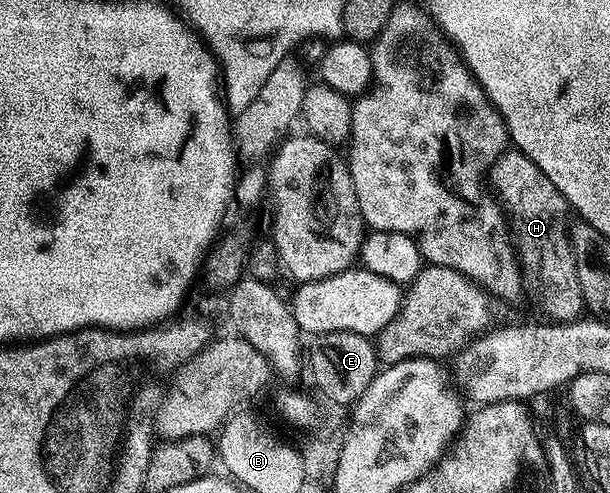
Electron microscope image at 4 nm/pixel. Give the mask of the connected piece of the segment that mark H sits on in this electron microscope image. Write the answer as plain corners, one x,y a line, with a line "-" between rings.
515,148
505,150
494,160
486,182
506,219
526,298
528,294
529,300
548,317
545,319
549,323
577,321
586,307
568,224
570,207
562,192
550,184
546,172
542,172
534,160

